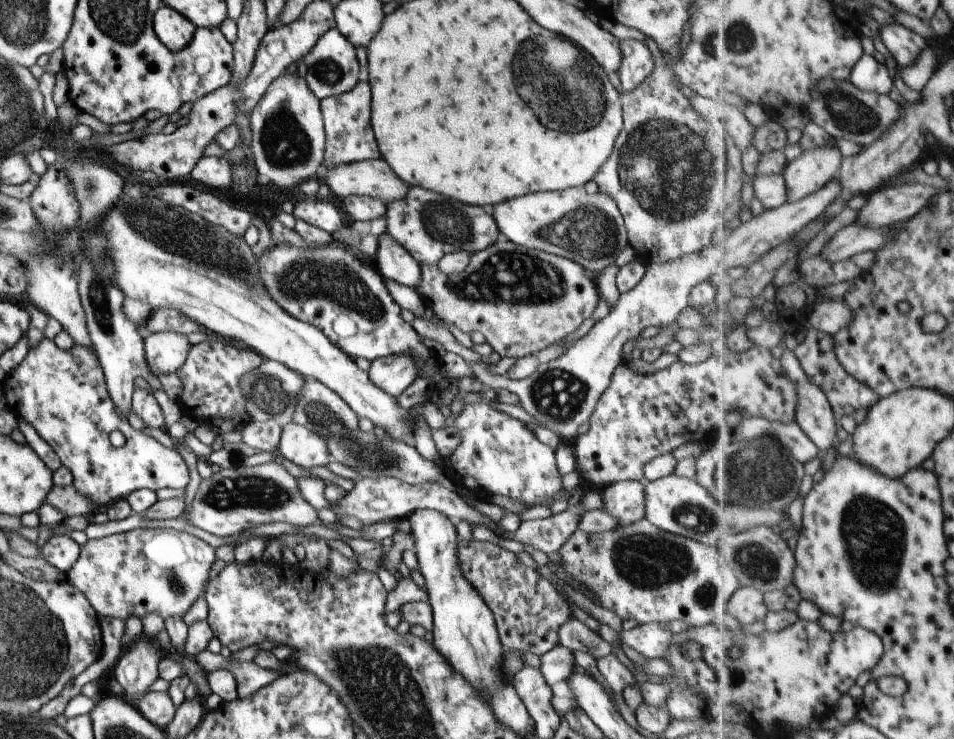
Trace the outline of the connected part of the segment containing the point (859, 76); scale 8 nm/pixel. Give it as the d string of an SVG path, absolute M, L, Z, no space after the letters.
M866 54L854 68L851 82L862 91L882 92L890 94L894 88L892 72L886 65L879 65L878 60Z

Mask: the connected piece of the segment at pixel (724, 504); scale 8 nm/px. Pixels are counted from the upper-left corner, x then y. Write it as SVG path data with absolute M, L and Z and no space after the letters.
M670 474L653 482L644 482L645 518L660 530L679 535L695 542L718 548L720 538L726 540L733 534L749 532L759 527L774 527L780 514L767 507L734 505L730 500L720 501L710 495L698 482Z

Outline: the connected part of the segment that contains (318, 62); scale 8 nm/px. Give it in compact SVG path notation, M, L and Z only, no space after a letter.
M335 28L327 31L326 35L322 36L321 40L318 40L310 52L301 59L301 62L304 66L303 75L306 83L318 101L349 92L361 82L356 47Z

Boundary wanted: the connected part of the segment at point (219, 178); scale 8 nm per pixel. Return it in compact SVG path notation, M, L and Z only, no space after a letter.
M204 156L193 167L190 178L208 188L229 188L233 184L233 168L226 158Z

